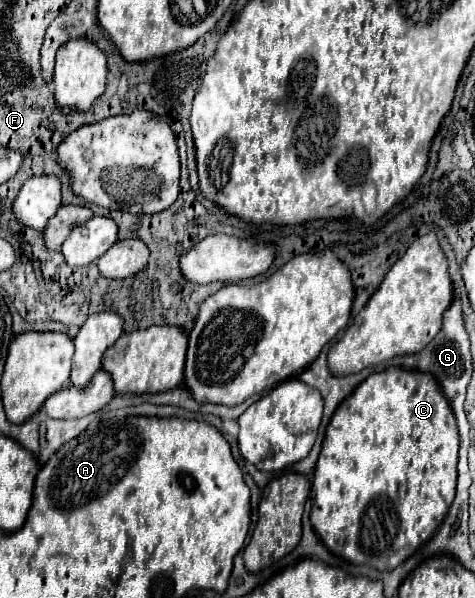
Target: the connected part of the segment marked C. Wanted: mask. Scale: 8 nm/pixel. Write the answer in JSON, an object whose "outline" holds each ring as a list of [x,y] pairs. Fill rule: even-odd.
{"outline":[[[387,368],[361,382],[333,414],[315,466],[311,524],[323,544],[353,564],[393,570],[441,526],[457,486],[459,432],[451,404],[431,374]]]}

